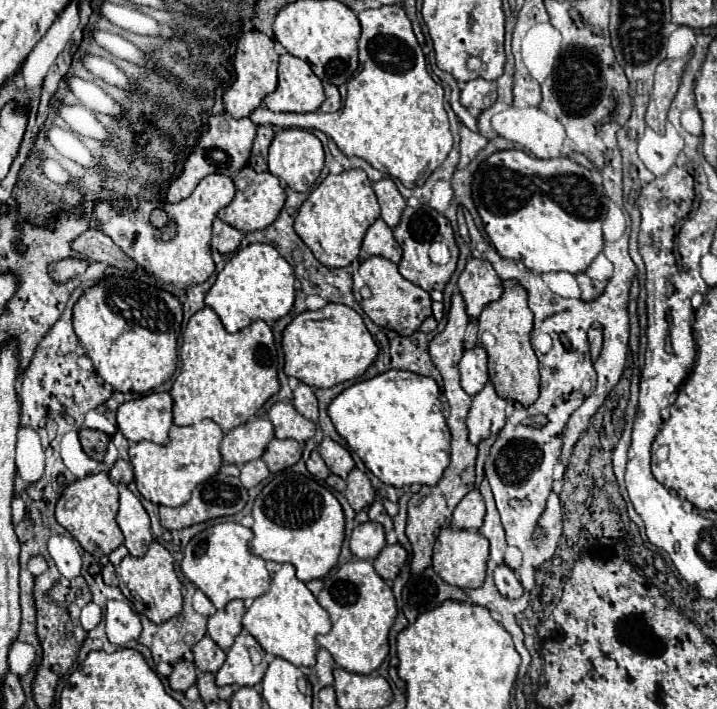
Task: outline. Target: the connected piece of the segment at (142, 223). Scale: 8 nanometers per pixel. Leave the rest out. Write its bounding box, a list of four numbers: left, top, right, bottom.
[93,173,235,285]

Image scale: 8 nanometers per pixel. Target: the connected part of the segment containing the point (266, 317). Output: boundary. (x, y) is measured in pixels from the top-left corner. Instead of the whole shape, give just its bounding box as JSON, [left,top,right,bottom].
[205,243,295,333]

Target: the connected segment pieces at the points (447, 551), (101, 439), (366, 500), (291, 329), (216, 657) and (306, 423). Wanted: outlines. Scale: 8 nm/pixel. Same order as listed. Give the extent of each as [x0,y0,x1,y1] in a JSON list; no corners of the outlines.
[[433,527,489,589],[79,429,109,461],[343,469,375,511],[283,303,377,389],[193,635,225,673],[267,401,315,443]]

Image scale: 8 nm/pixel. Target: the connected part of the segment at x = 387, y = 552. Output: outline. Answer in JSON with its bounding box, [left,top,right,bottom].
[373,543,407,581]

